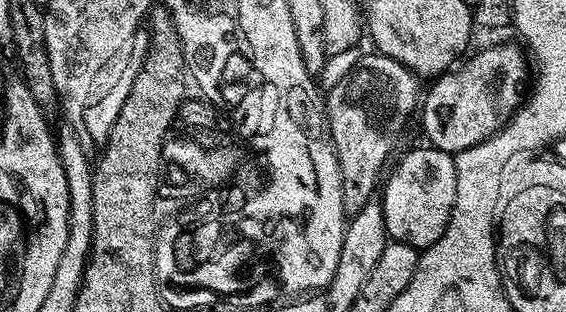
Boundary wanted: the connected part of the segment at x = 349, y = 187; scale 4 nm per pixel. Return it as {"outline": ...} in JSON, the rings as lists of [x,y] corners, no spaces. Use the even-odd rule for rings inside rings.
{"outline":[[[367,53],[347,76],[326,92],[327,128],[331,130],[331,140],[341,165],[344,211],[360,211],[370,199],[376,198],[384,174],[383,165],[395,145],[395,138],[407,121],[406,115],[414,107],[416,110],[421,95],[419,83],[416,75],[405,65],[393,61],[393,57]]]}

